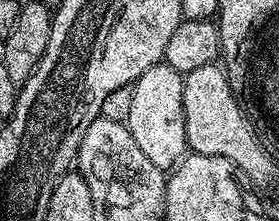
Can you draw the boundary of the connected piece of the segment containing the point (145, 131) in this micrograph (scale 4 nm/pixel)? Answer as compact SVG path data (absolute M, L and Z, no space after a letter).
M158 64L147 68L147 72L143 72L132 85L135 97L131 100L128 128L140 151L152 164L162 168L172 167L187 150L182 77L182 71L174 70L168 64Z

